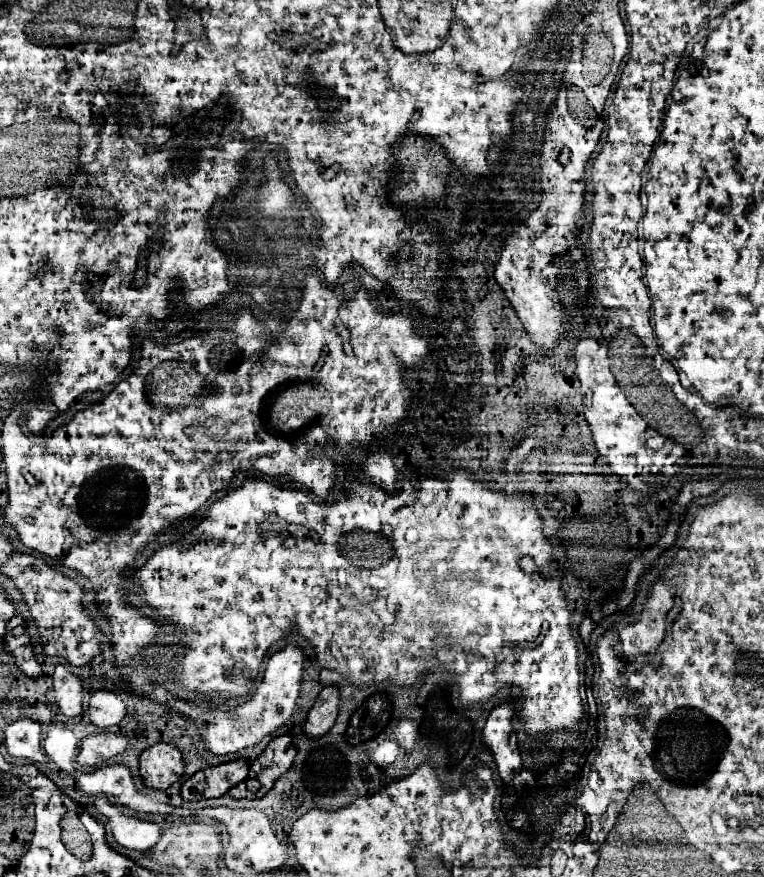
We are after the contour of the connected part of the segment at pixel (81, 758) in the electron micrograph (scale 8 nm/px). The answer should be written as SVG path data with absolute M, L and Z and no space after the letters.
M99 733L99 735L89 735L81 741L81 751L77 755L77 763L81 767L95 767L111 757L119 755L125 751L129 739L119 735L119 733Z

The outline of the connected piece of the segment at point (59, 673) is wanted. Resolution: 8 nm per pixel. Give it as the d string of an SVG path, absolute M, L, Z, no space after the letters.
M57 665L53 671L53 691L55 705L65 717L75 717L81 713L81 703L85 695L85 687L79 677L75 677L67 665Z

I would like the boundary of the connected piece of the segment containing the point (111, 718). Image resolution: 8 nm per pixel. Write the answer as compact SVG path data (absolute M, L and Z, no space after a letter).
M95 691L89 699L87 711L89 711L91 723L101 729L117 727L127 713L123 699L111 691Z

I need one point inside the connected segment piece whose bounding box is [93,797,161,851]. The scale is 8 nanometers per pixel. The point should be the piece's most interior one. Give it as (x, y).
(132, 833)

